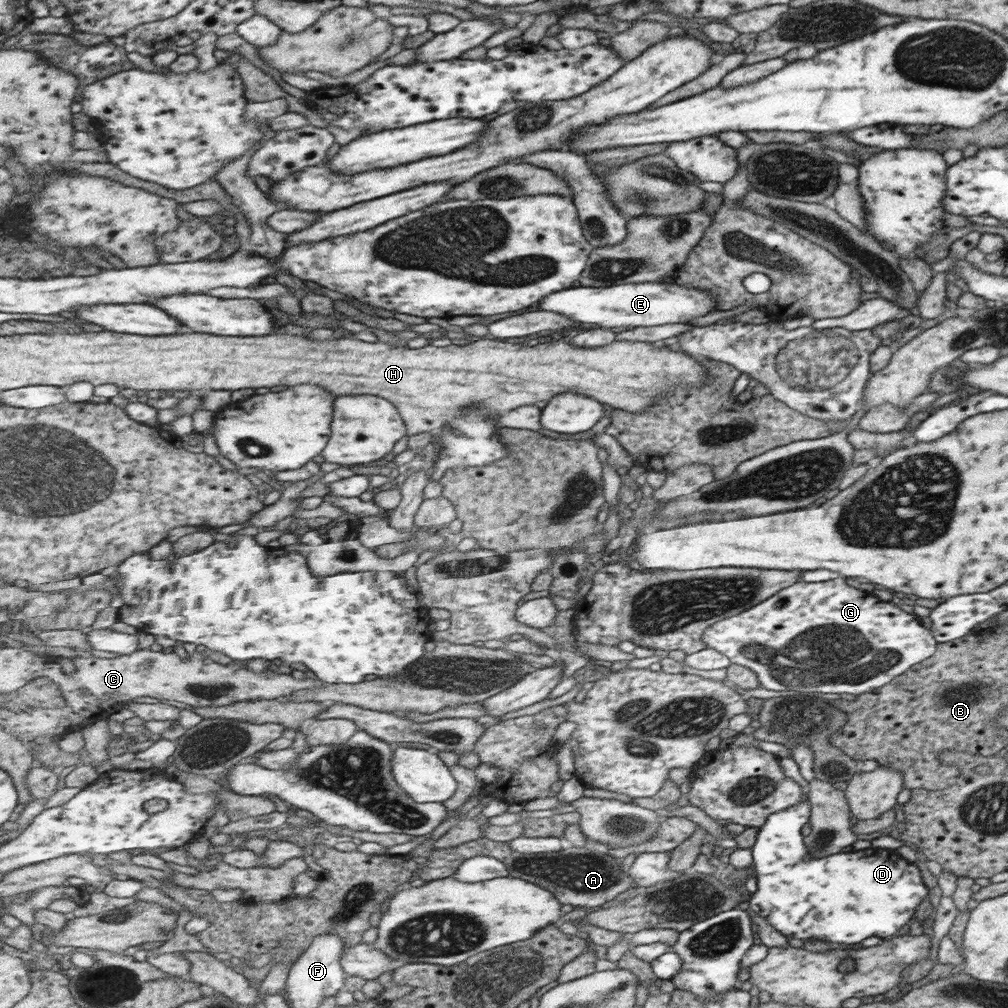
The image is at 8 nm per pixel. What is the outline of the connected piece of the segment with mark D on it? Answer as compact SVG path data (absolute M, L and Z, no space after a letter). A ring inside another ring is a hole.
M802 800L795 806L789 806L785 810L774 812L767 816L764 824L757 830L757 838L755 838L754 844L750 847L752 856L752 866L756 874L756 890L755 892L747 895L747 906L749 910L753 912L754 916L759 916L765 920L765 922L771 925L775 930L779 930L779 934L783 934L785 938L799 938L799 940L809 940L809 938L815 938L815 940L825 940L825 942L837 942L837 944L857 944L865 938L871 938L871 936L877 936L877 938L887 938L887 936L894 936L895 932L905 926L909 922L909 918L913 916L915 908L919 906L919 902L927 896L927 888L923 886L921 882L921 874L919 870L915 868L913 863L900 857L893 849L885 850L881 848L867 848L863 850L852 850L847 852L839 852L839 854L833 854L833 856L825 856L825 858L806 858L802 850L801 841L796 837L798 829L808 822L810 814L810 804L807 800Z

